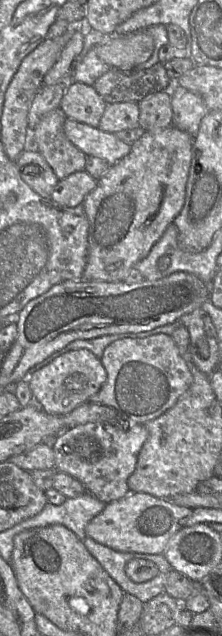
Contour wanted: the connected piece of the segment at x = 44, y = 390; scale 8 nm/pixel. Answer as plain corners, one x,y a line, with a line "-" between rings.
89,350
68,351
27,376
34,403
50,415
64,416
95,395
107,380
101,361

